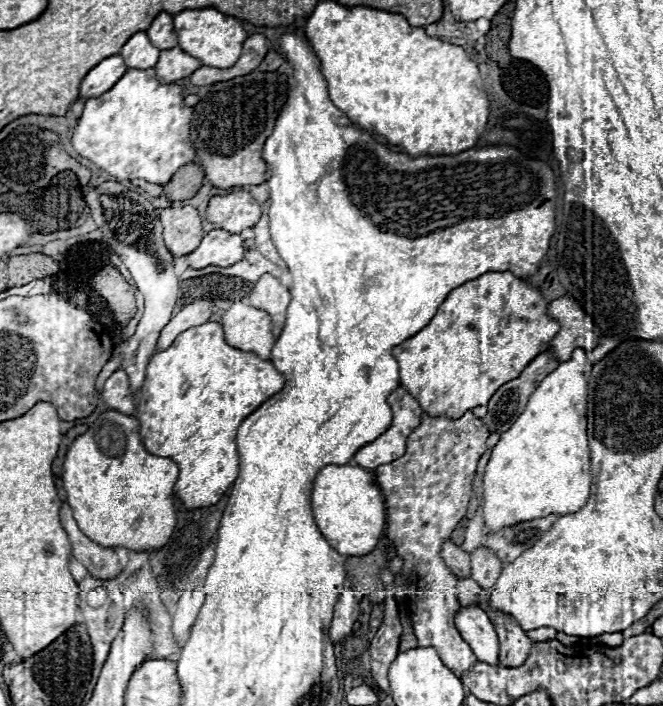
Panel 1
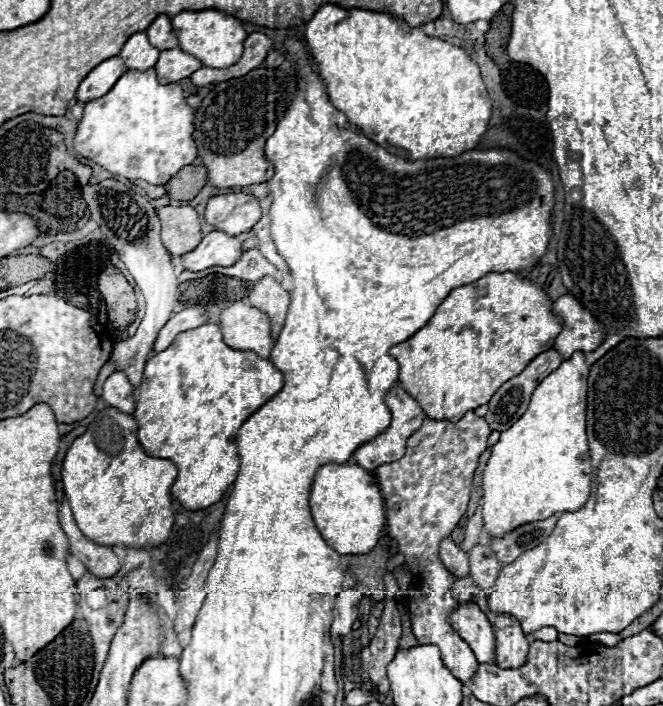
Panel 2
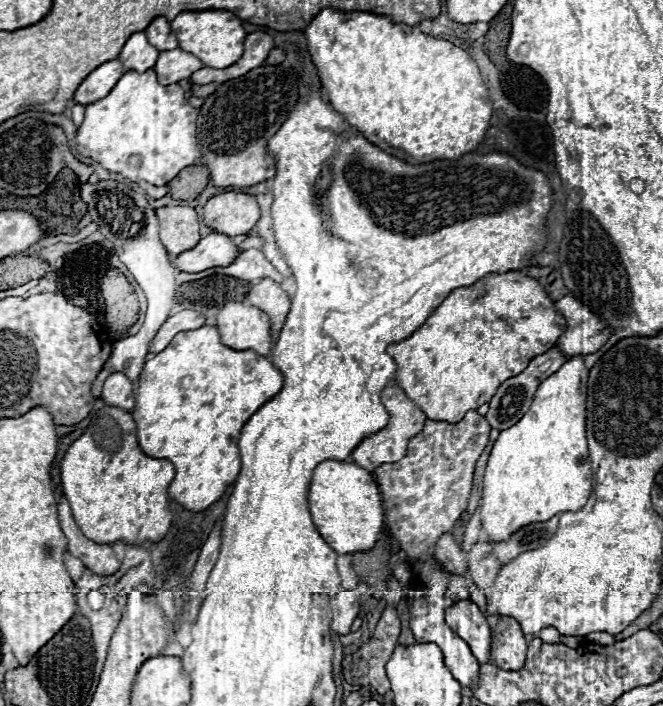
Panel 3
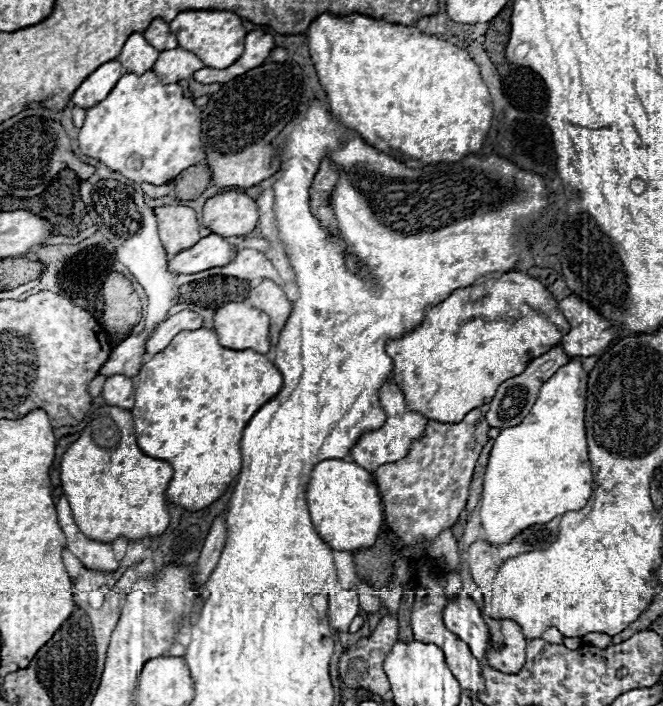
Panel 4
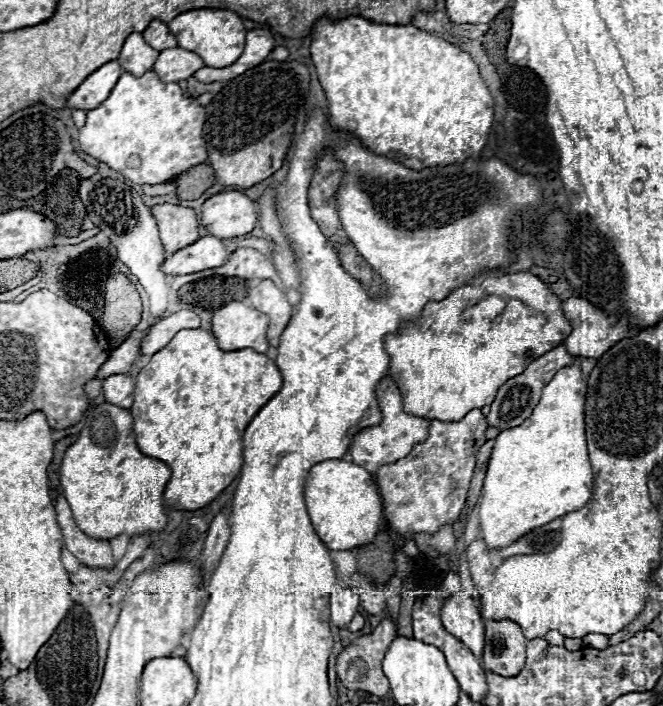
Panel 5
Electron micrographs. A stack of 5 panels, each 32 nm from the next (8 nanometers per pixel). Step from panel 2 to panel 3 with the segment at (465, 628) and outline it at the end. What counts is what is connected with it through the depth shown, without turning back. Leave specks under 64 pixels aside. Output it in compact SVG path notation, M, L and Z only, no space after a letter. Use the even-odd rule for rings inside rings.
M456 600L446 610L446 624L470 646L472 654L486 662L490 654L490 626L478 606L470 600Z

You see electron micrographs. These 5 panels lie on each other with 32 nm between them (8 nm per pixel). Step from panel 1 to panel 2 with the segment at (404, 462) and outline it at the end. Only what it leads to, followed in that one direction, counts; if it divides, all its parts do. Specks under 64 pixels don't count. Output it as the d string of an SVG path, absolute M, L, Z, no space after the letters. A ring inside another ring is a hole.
M472 410L458 422L424 418L422 428L408 438L406 456L374 470L384 496L388 534L398 542L398 550L406 558L406 570L416 576L416 580L422 580L424 596L415 596L409 602L413 634L418 644L436 644L440 648L444 664L462 684L476 674L478 660L470 652L470 646L448 624L448 614L458 606L450 594L454 576L436 554L442 536L448 536L466 512L472 476L480 454L486 450L488 436L490 426Z

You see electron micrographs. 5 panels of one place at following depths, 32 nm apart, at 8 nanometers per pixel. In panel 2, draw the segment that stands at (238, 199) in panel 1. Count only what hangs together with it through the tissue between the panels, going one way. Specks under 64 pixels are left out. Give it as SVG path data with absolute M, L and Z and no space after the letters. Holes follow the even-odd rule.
M220 194L208 200L204 220L216 230L238 236L246 230L252 230L252 226L260 220L260 206L252 194Z

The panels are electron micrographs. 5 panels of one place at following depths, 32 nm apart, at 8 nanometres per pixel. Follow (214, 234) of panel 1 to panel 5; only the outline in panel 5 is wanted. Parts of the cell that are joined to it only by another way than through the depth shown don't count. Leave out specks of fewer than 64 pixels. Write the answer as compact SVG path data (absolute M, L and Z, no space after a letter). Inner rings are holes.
M202 236L194 244L170 254L162 262L160 270L170 276L184 276L184 274L194 274L222 266L226 258L228 258L228 250L220 238Z

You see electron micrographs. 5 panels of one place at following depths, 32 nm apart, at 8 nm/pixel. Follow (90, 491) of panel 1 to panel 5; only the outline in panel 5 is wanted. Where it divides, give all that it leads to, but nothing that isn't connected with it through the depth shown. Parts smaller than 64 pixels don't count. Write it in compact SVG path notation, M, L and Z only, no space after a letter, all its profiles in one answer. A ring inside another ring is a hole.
M104 402L86 416L78 440L66 450L60 466L60 484L78 528L90 538L110 540L122 532L136 536L166 526L162 492L170 474L170 466L138 450L130 410Z

